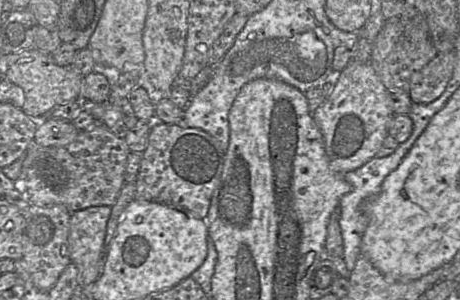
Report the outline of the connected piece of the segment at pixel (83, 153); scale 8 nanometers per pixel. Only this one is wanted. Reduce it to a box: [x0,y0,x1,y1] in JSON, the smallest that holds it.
[21,123,130,213]

